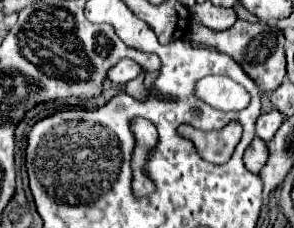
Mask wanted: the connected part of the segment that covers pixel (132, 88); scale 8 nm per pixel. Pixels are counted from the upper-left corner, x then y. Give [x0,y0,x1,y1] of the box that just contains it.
[125,73,147,100]

